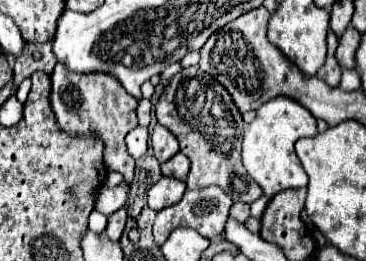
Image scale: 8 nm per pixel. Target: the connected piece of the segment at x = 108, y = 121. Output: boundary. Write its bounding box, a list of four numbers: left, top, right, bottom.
[49,63,137,183]

